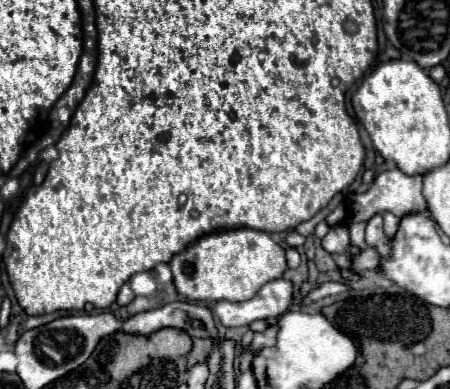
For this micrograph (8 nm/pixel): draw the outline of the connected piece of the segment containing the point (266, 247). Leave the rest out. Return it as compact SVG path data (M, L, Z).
M229 229L209 233L171 259L173 283L179 295L189 301L247 301L265 283L279 279L285 269L285 251L263 231Z

